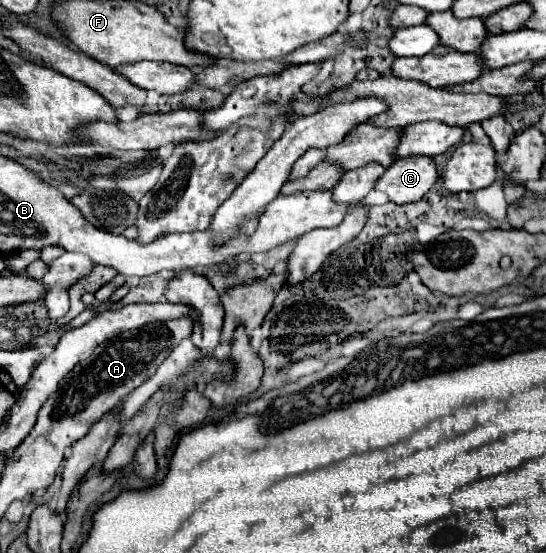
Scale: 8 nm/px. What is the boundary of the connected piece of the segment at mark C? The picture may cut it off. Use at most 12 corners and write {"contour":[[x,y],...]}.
{"contour":[[429,156],[395,160],[373,188],[395,204],[421,200],[435,184]]}

